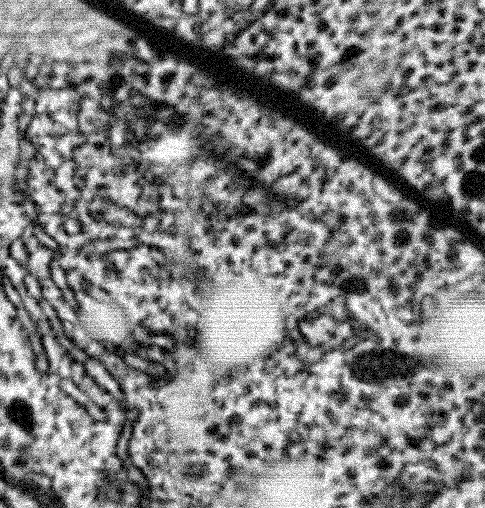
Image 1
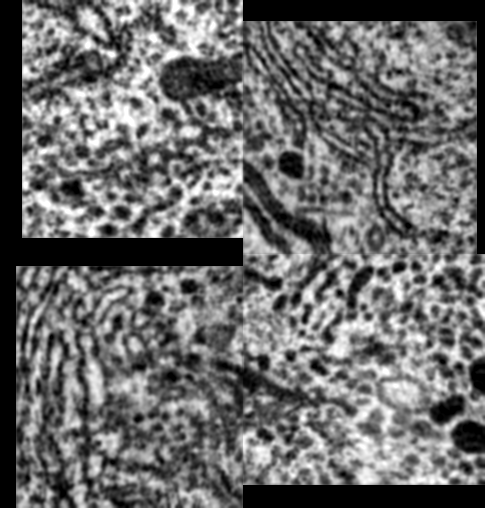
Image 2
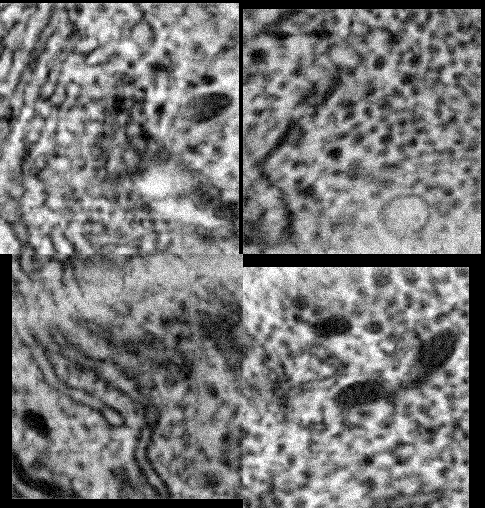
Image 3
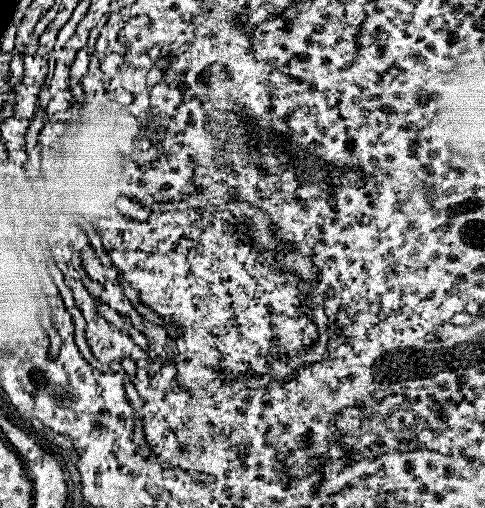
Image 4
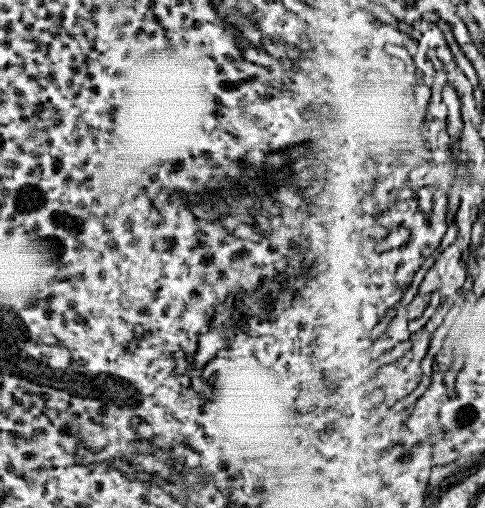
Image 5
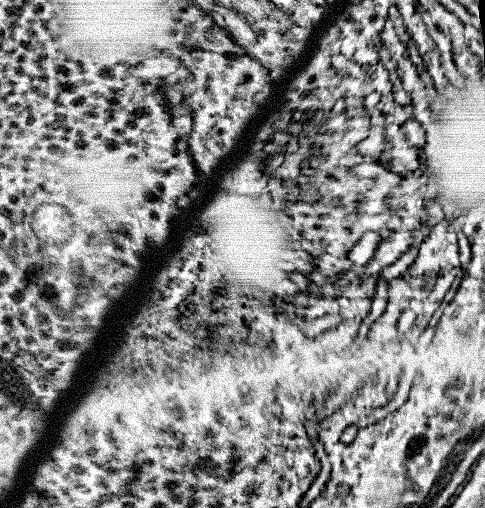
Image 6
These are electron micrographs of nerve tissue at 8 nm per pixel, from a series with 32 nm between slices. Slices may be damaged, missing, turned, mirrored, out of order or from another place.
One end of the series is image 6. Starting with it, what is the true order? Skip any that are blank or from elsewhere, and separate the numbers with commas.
6, 3, 1, 2, 5, 4

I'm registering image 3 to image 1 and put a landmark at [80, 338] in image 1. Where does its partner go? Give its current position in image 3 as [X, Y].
[86, 347]

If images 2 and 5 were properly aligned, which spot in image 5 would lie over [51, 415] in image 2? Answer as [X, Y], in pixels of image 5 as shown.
[462, 145]

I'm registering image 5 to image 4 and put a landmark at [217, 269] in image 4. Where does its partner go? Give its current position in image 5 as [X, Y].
[312, 316]

